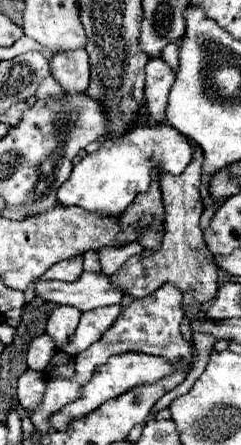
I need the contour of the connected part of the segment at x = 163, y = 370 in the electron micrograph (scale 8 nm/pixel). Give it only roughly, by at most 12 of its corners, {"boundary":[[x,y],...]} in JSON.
{"boundary":[[123,353],[99,367],[83,397],[65,405],[51,423],[69,421],[103,401],[155,383],[175,367],[163,357]]}

